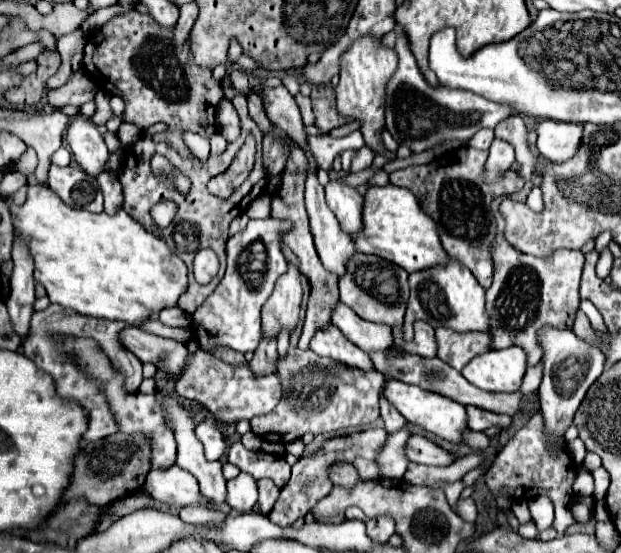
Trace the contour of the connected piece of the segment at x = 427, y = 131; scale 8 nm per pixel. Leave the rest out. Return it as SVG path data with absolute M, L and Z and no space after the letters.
M398 29L398 39L394 45L398 53L398 69L386 83L386 97L384 97L384 111L386 111L386 129L394 135L398 143L404 143L412 153L422 153L428 149L434 149L438 143L448 141L448 139L458 139L458 141L468 141L478 129L482 127L496 127L506 115L512 115L510 107L502 107L500 103L490 103L488 99L482 99L480 95L474 95L472 91L452 91L446 87L432 87L426 77L422 75L416 57L412 55L408 35L404 29Z

